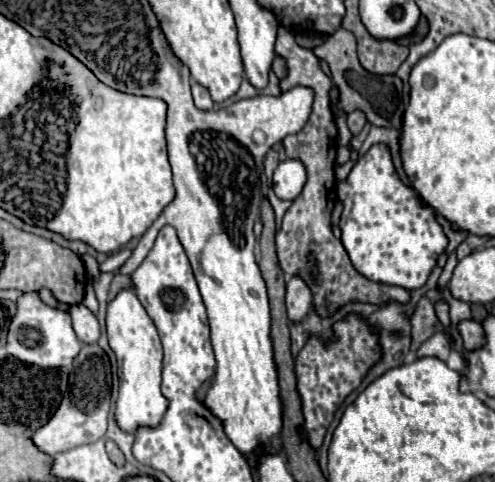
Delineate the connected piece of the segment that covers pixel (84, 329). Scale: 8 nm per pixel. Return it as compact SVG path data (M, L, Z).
M82 303L72 305L70 315L72 315L72 327L74 327L76 337L82 343L96 343L100 337L100 327L98 327L96 317Z

